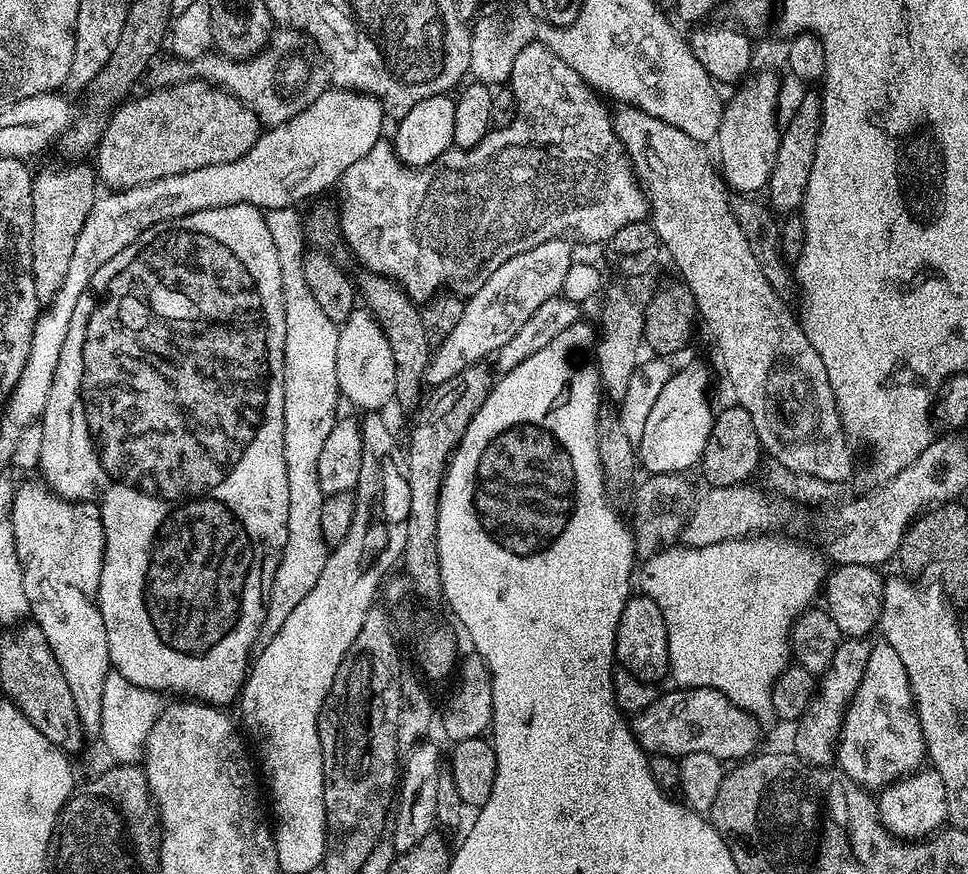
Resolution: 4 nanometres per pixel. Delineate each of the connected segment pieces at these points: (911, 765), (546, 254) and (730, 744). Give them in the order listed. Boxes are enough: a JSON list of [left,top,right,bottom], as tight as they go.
[[838,642,926,792],[458,239,574,357],[630,688,757,762]]

